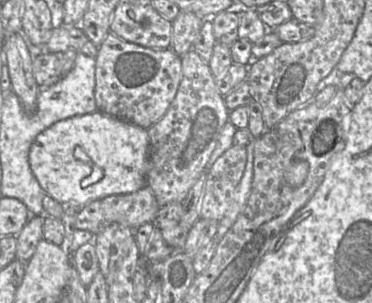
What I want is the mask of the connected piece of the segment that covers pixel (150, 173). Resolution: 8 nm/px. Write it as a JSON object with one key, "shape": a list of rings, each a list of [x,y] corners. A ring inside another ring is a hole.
{"shape":[[[191,49],[181,57],[182,79],[175,98],[171,102],[165,115],[148,130],[149,156],[146,185],[155,194],[160,207],[170,202],[183,202],[205,170],[211,154],[216,148],[220,133],[229,121],[229,109],[224,96],[220,94],[209,64],[205,63],[200,56]]]}

